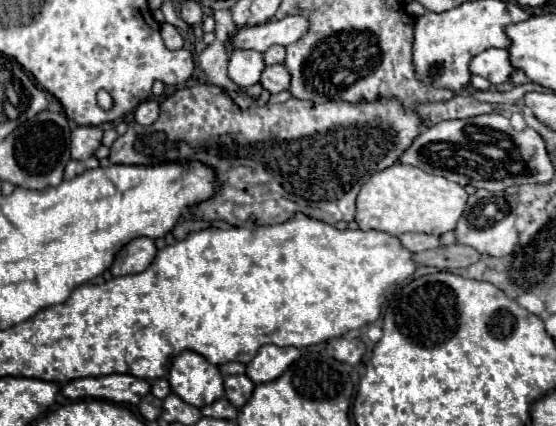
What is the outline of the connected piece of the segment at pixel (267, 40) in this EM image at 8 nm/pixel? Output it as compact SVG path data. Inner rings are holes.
M286 16L282 20L268 20L258 26L244 26L232 36L232 48L264 52L274 44L288 46L304 36L308 22L302 16Z

